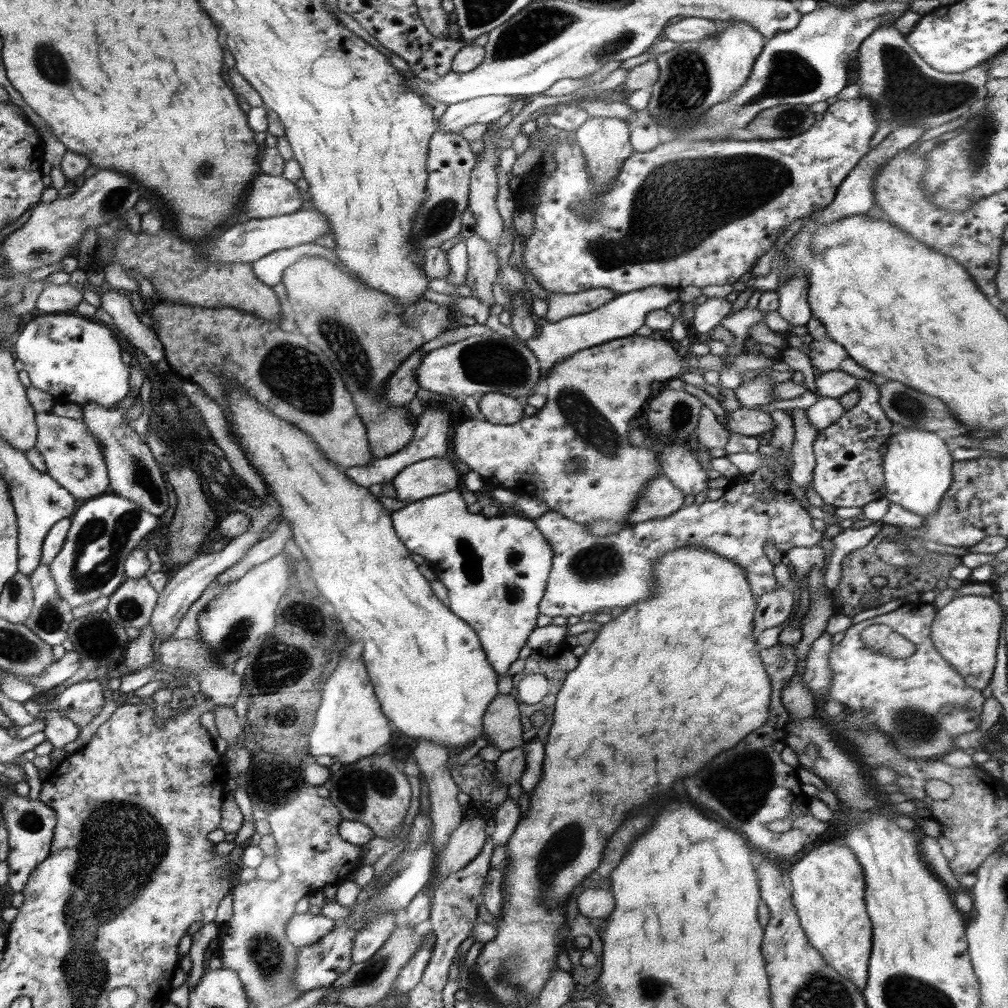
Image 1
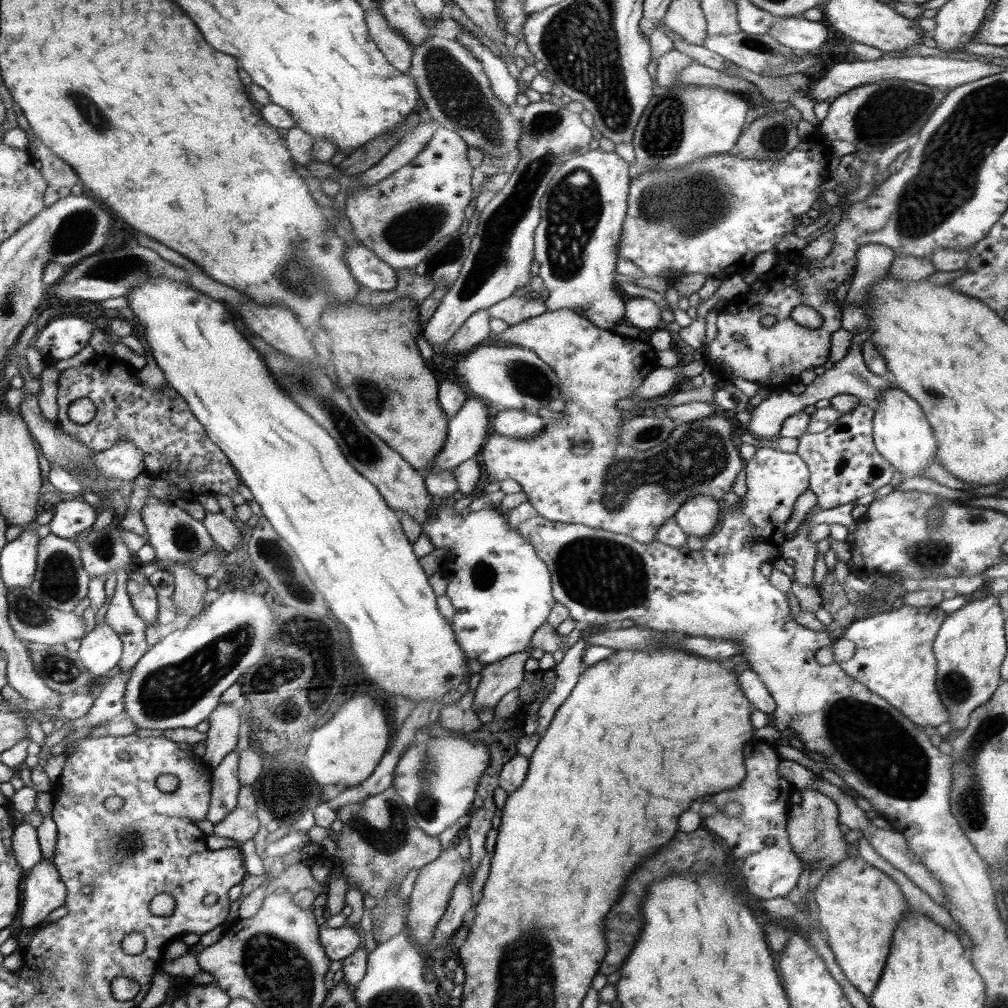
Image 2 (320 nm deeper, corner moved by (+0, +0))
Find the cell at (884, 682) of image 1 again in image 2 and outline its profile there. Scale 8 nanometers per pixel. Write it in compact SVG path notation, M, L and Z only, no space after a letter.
M898 604L871 617L858 617L843 634L855 644L854 656L838 663L841 670L878 694L919 728L949 722L949 712L936 688L937 660L933 642L947 612L937 607Z

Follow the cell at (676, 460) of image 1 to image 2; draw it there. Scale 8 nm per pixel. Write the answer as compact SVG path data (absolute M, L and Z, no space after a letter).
M697 494L682 504L673 517L686 535L706 538L718 525L718 512L716 500Z

